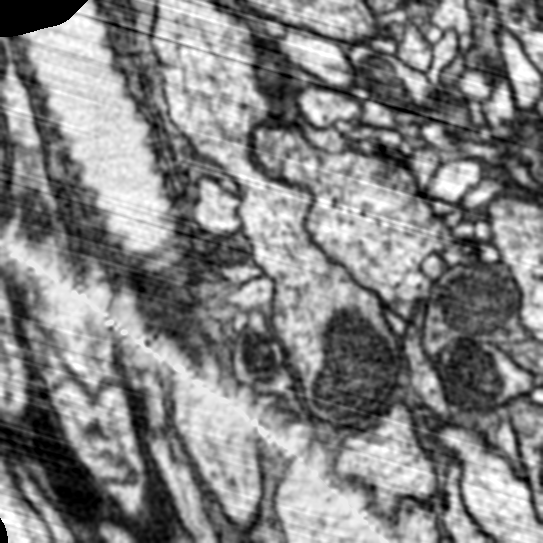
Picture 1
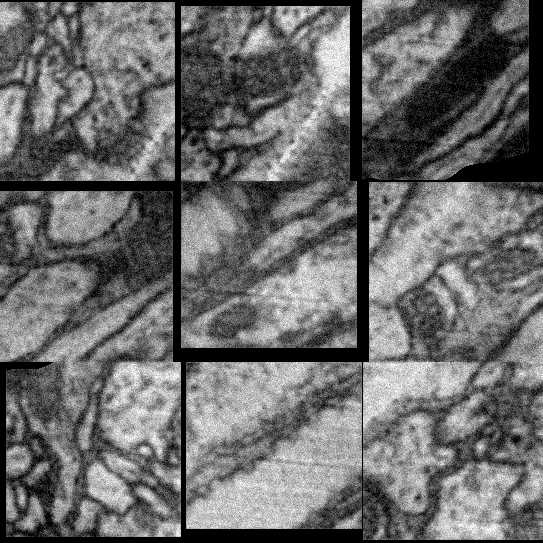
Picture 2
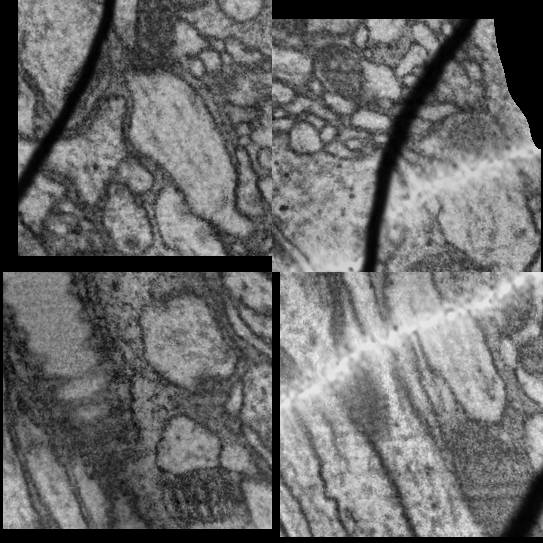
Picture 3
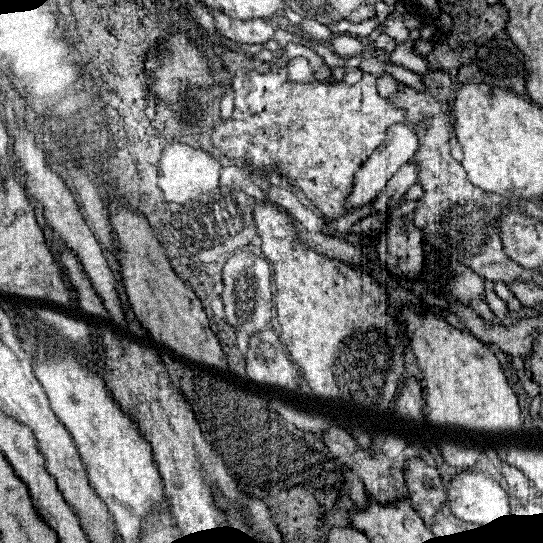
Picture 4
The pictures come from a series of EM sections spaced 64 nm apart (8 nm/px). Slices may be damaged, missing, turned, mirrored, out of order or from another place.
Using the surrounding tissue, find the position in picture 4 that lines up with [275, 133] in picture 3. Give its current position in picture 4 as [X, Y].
[269, 78]

